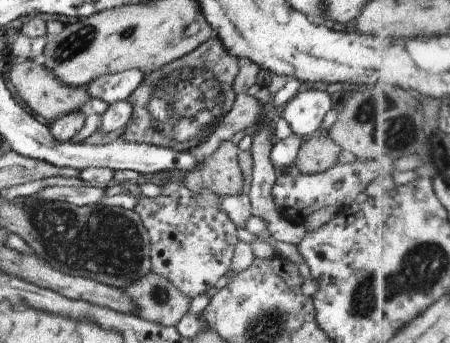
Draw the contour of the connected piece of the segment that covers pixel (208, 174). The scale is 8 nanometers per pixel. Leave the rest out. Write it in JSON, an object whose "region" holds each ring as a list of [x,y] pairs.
{"region":[[[223,141],[213,155],[201,160],[199,169],[186,173],[183,183],[195,193],[209,189],[225,197],[241,194],[245,181],[237,160],[240,151],[233,141]]]}

